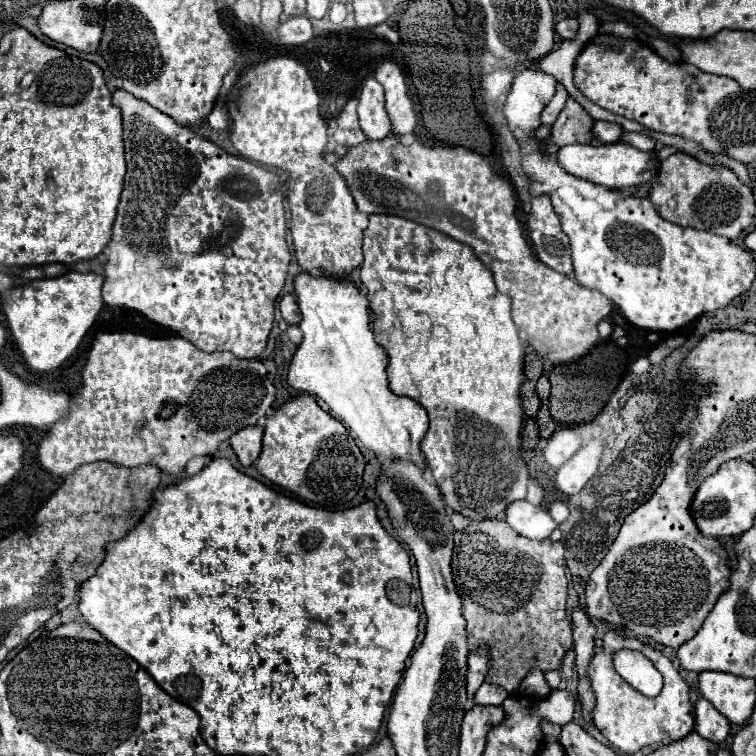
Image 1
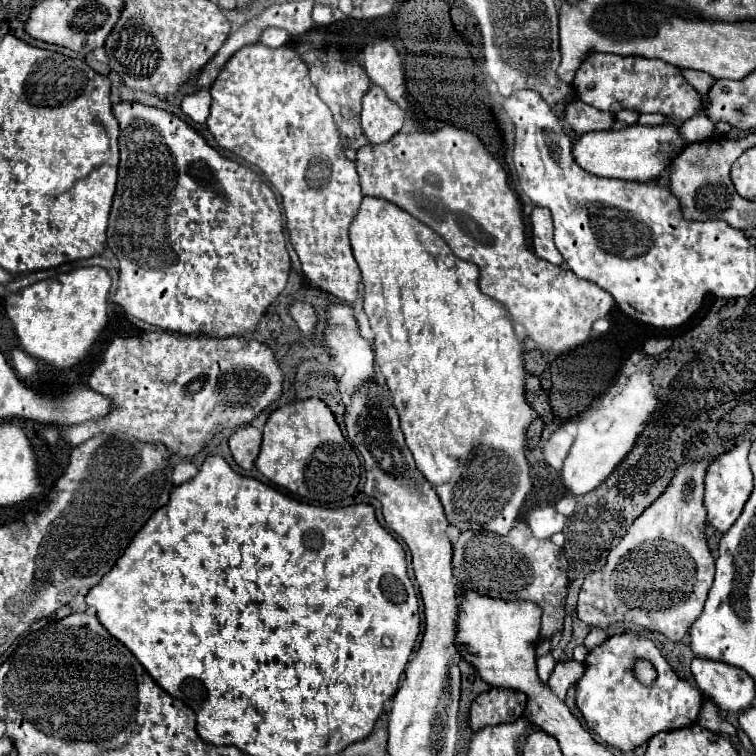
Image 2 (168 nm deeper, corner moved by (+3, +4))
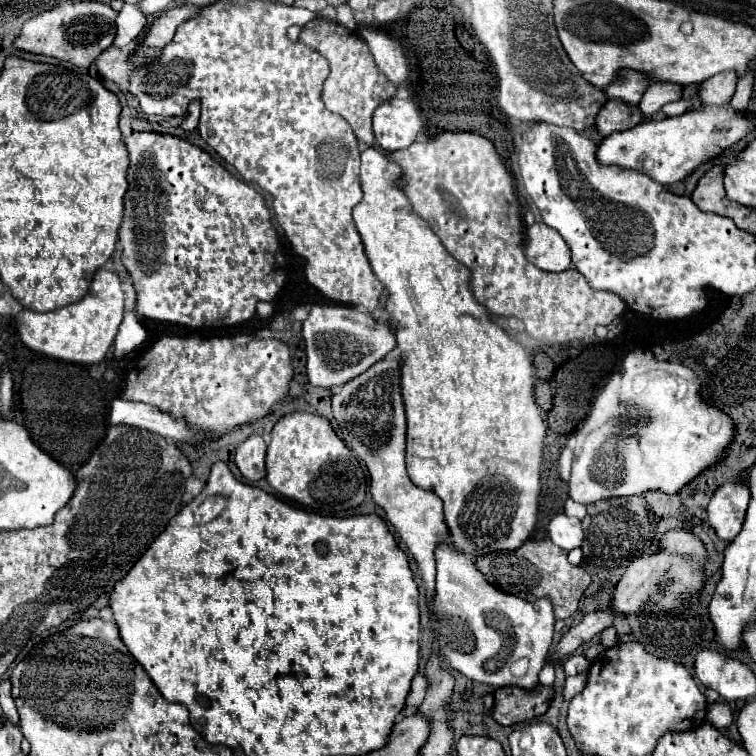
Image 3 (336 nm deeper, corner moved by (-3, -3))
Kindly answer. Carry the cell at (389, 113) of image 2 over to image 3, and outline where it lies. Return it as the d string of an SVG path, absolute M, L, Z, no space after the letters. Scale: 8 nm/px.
M391 98L373 114L373 132L381 150L395 152L413 144L421 130L421 116L413 100Z

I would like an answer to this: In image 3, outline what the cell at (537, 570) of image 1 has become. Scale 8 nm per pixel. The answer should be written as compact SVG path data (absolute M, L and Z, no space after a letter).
M549 538L527 540L517 550L503 550L479 556L475 558L475 568L487 578L491 586L507 594L519 596L523 600L539 600L539 598L551 600L557 620L565 620L575 614L575 610L579 608L579 600L591 582L589 572L579 566L573 566L567 560L567 550L555 546Z

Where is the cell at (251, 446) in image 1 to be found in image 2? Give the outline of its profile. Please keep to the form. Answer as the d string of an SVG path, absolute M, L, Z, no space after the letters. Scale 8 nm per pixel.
M251 425L241 427L229 439L229 449L233 453L233 459L243 469L253 467L253 463L255 463L255 459L259 455L259 447L261 447L261 431L251 427Z

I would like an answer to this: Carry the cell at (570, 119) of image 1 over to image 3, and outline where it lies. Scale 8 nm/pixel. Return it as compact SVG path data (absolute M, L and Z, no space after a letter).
M609 100L599 110L595 128L597 128L599 136L609 136L619 130L629 130L629 128L637 126L639 122L643 122L643 118L641 118L641 112L637 106L627 106L619 100Z

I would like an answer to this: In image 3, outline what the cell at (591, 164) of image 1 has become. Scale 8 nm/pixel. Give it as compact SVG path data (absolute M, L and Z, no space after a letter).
M731 104L699 106L697 112L689 110L675 118L641 122L627 132L615 132L603 138L597 146L597 160L599 164L637 170L659 184L673 184L691 174L699 164L719 156L723 150L739 142L753 126L755 118L749 114L737 114Z

